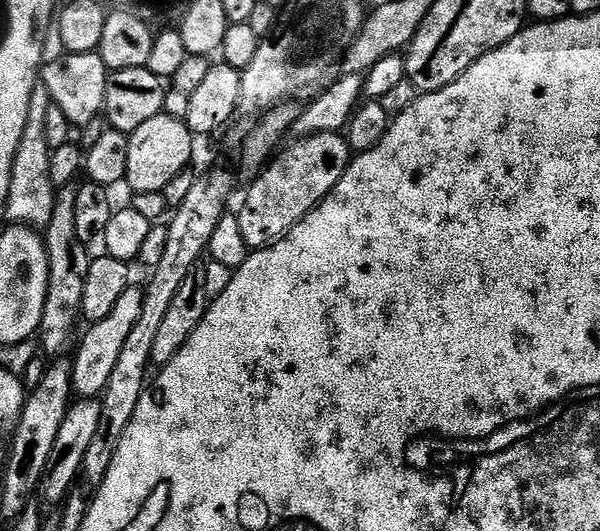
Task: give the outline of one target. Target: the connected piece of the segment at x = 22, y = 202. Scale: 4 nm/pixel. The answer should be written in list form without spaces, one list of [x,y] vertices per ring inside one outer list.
[[[38,82],[30,98],[30,110],[26,118],[26,130],[22,142],[16,151],[10,174],[10,194],[6,211],[13,225],[43,230],[50,222],[54,211],[54,200],[57,189],[50,182],[50,158],[52,150],[46,144],[46,108],[50,103],[48,91],[43,82]]]

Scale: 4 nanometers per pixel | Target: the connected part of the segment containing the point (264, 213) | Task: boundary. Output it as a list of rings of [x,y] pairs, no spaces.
[[[334,132],[307,136],[286,148],[253,179],[257,180],[249,186],[244,205],[238,209],[242,238],[249,249],[266,248],[282,240],[295,224],[302,222],[306,214],[332,193],[350,163],[347,139]]]

